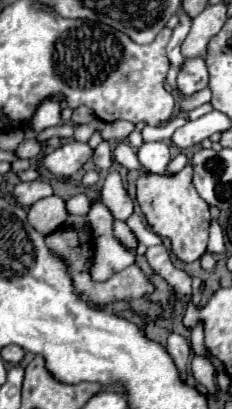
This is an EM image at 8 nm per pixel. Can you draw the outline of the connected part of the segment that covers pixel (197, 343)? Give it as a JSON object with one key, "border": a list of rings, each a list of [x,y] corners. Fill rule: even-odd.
{"border":[[[196,324],[194,328],[192,328],[192,338],[190,338],[190,344],[192,344],[192,348],[194,348],[194,352],[196,354],[206,354],[210,360],[212,360],[212,356],[206,352],[206,348],[204,348],[204,334],[202,334],[202,324]]]}

